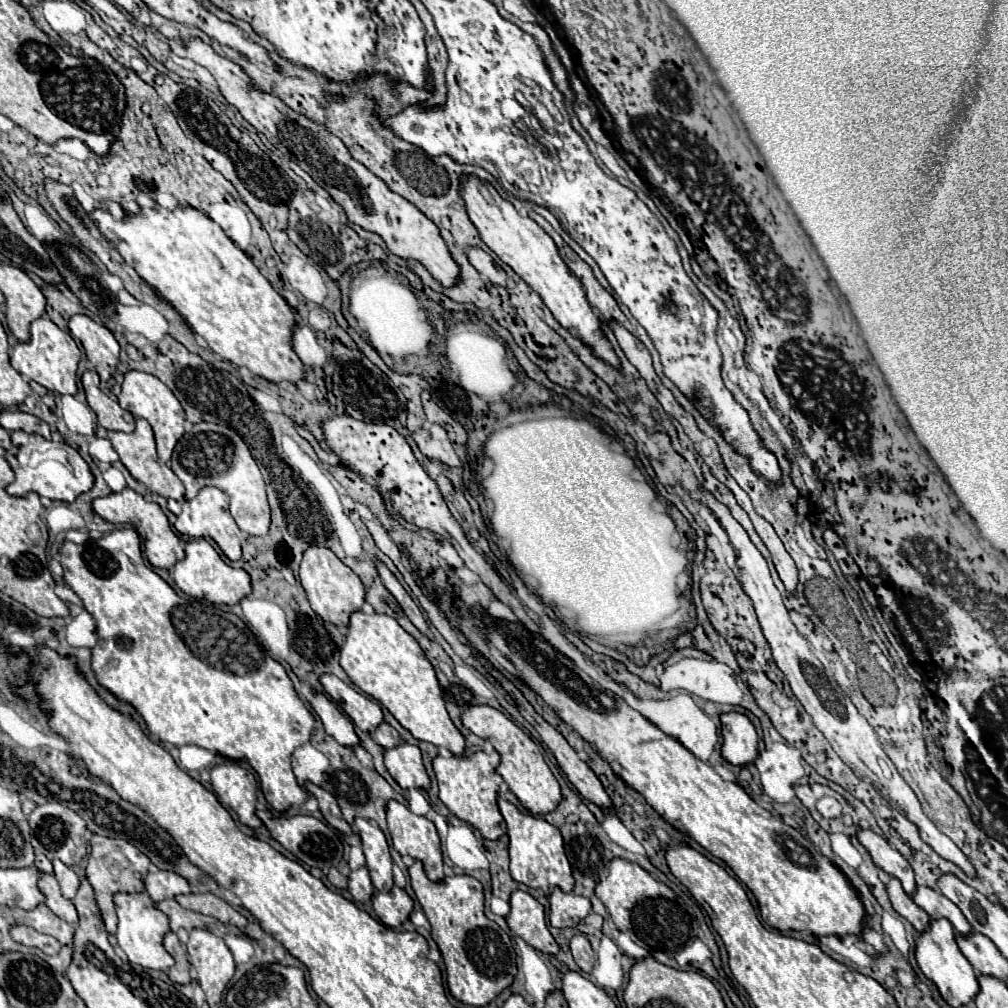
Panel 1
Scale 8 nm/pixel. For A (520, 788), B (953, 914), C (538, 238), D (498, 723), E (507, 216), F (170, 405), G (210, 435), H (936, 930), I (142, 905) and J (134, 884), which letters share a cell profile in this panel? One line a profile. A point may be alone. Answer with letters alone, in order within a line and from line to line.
A D
B
C E
F
G
H
I
J

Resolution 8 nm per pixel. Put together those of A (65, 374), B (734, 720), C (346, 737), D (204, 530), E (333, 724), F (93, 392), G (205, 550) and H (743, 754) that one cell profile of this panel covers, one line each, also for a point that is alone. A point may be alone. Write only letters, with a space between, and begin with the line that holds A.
A
B H
C E
D
F
G

